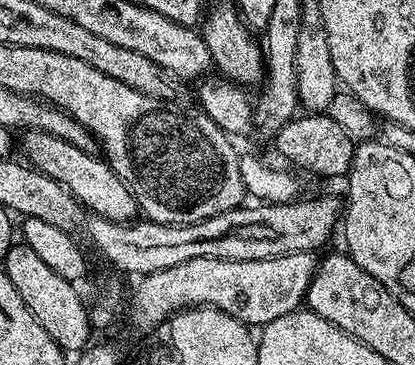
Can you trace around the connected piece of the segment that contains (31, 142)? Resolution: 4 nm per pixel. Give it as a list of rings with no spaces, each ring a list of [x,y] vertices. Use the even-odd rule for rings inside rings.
[[[25,131],[24,148],[28,151],[27,159],[32,167],[54,178],[62,186],[66,186],[83,204],[97,212],[102,218],[110,218],[121,222],[132,222],[137,219],[138,209],[134,194],[125,186],[124,180],[114,174],[107,160],[99,155],[80,150],[70,142],[52,134]]]

